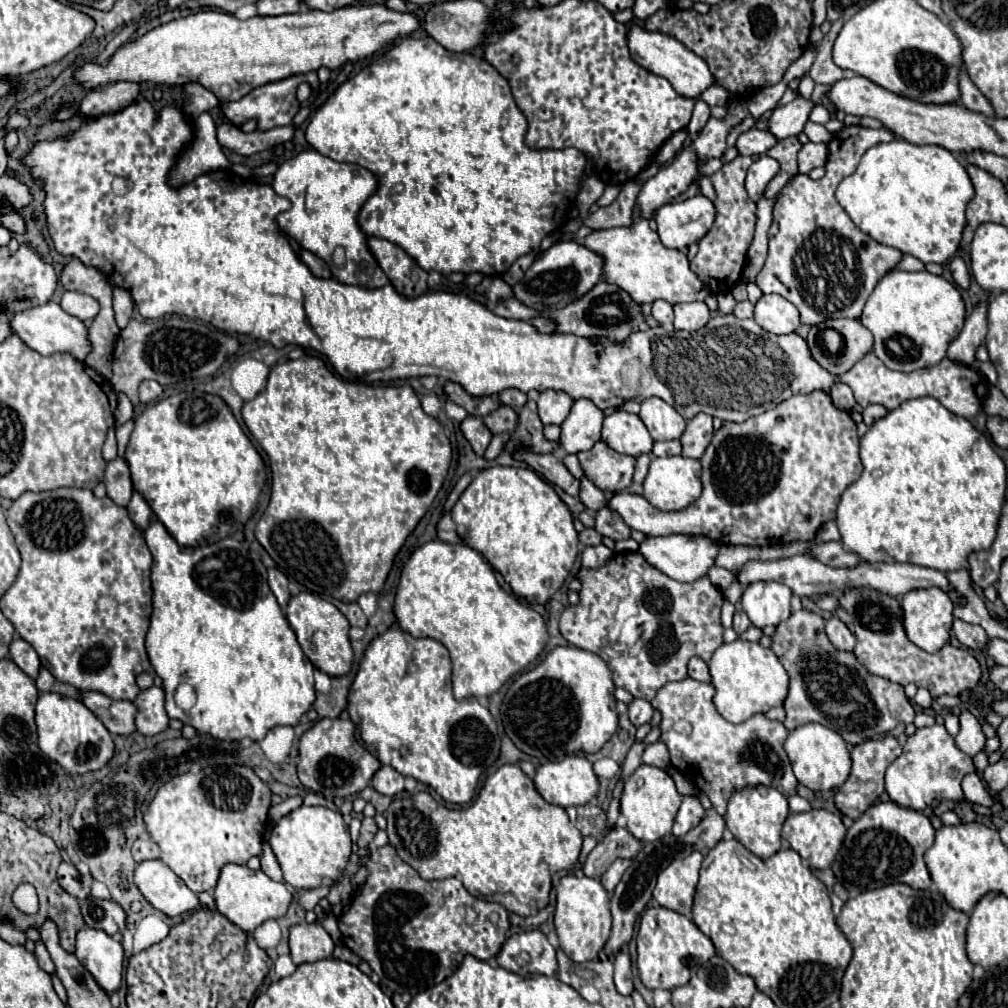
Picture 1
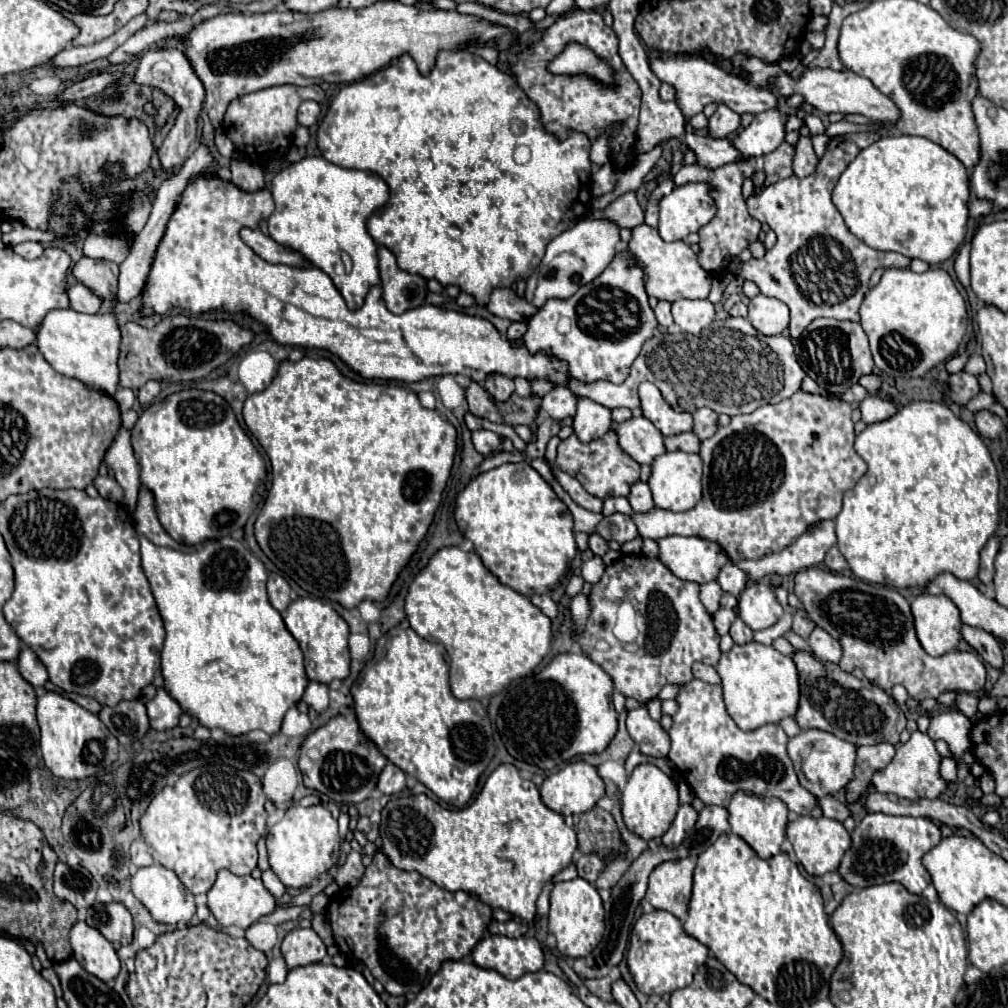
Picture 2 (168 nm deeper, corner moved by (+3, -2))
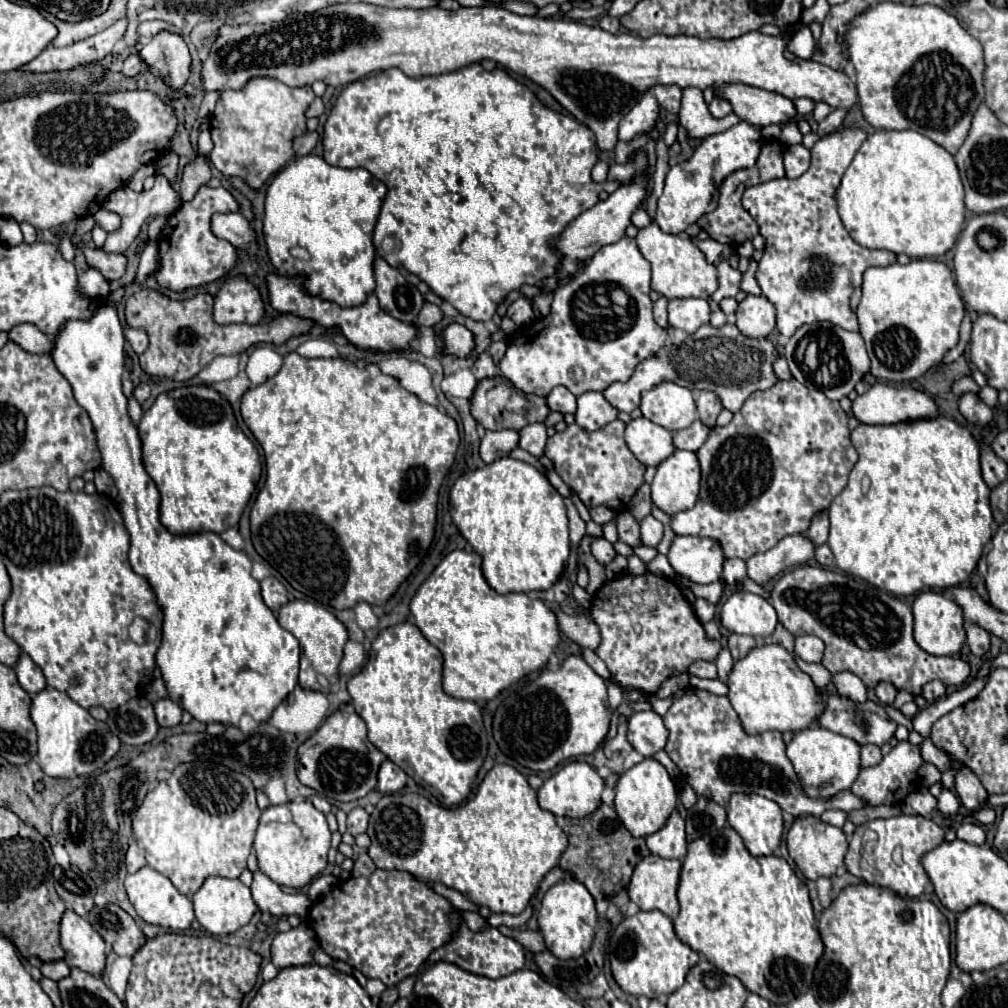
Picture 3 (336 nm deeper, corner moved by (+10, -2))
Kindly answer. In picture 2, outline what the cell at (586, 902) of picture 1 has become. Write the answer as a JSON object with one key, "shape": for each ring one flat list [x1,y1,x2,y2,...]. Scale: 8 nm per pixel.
{"shape":[[575,877,571,881,555,883,551,897,551,911,549,911,549,933,555,935,557,939,557,951,565,957,587,957,601,941,603,937,603,903,601,897,589,881]]}

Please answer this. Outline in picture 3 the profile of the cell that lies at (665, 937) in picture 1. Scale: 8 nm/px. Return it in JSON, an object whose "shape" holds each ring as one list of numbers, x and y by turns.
{"shape":[[640,911,634,917,626,917,610,935,610,965,616,983,630,995,646,995,654,999,658,995,670,995,682,987,686,973,698,963,698,953,682,943,672,927,672,921,660,911]]}

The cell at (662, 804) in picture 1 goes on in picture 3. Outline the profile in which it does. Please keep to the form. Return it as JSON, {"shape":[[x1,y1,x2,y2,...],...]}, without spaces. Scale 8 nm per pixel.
{"shape":[[652,757,644,759,642,763,634,765,632,769,624,771,616,783,616,813,622,819,624,827,634,835,634,837,648,837,656,833,658,829,664,827,668,815,674,811,678,803,678,793,676,787,666,773,666,769]]}

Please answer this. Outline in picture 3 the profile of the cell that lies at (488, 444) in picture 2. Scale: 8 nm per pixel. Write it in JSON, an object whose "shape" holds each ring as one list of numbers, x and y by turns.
{"shape":[[510,429,486,431,480,441,480,457,484,463,492,463,500,457,506,457,518,445,518,433]]}

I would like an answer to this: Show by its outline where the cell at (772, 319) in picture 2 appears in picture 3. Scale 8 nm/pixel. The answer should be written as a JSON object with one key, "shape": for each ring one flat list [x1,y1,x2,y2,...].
{"shape":[[748,295,738,305,736,327,746,337,768,337,776,327,776,307,762,295]]}

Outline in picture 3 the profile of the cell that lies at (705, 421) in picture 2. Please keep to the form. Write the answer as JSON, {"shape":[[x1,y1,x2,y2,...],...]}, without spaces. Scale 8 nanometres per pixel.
{"shape":[[698,391,694,395,696,399,696,407,698,407,698,419,706,425,706,427,714,427,716,425,716,417,722,411,722,403,714,393,708,391]]}

